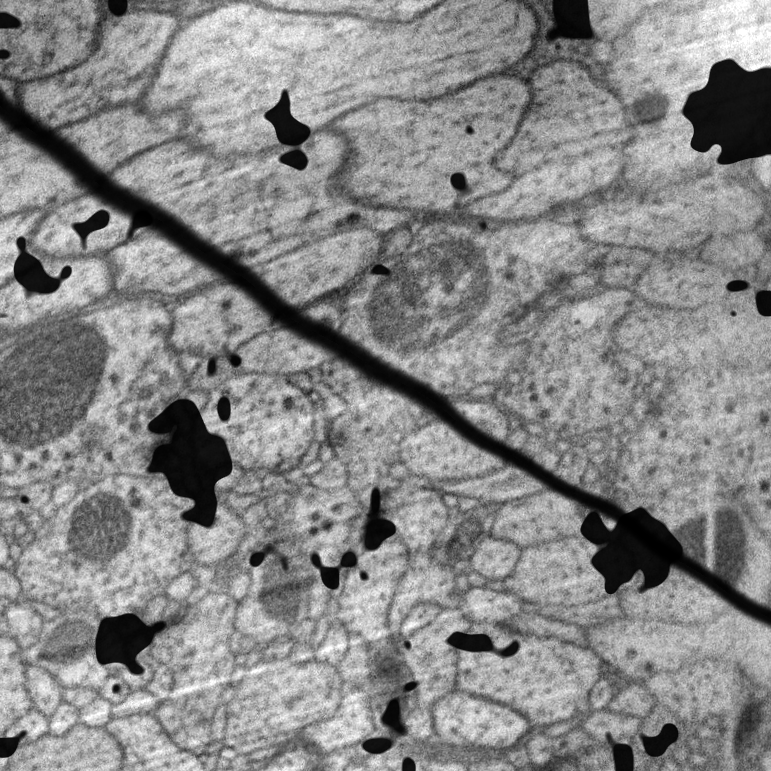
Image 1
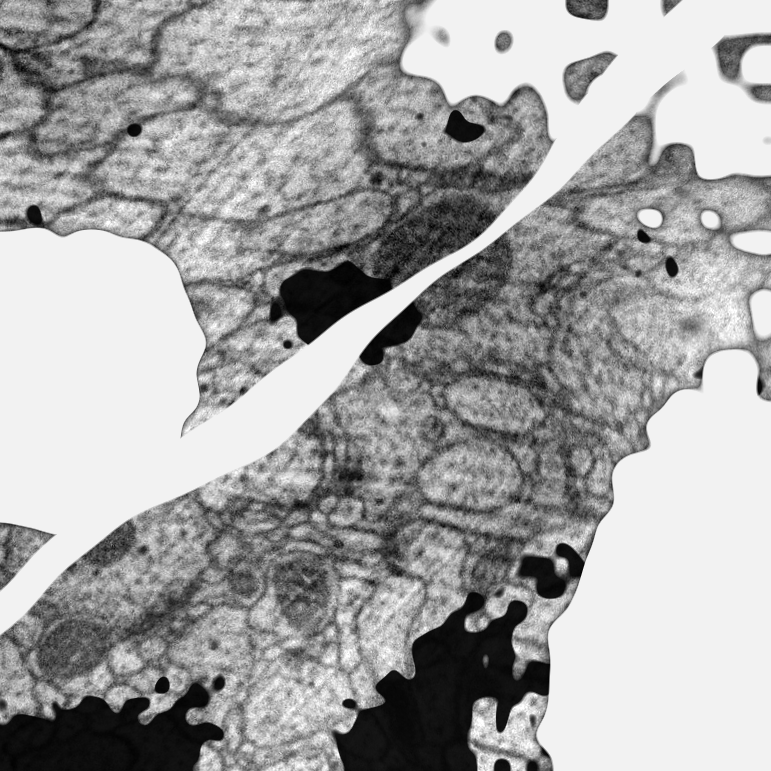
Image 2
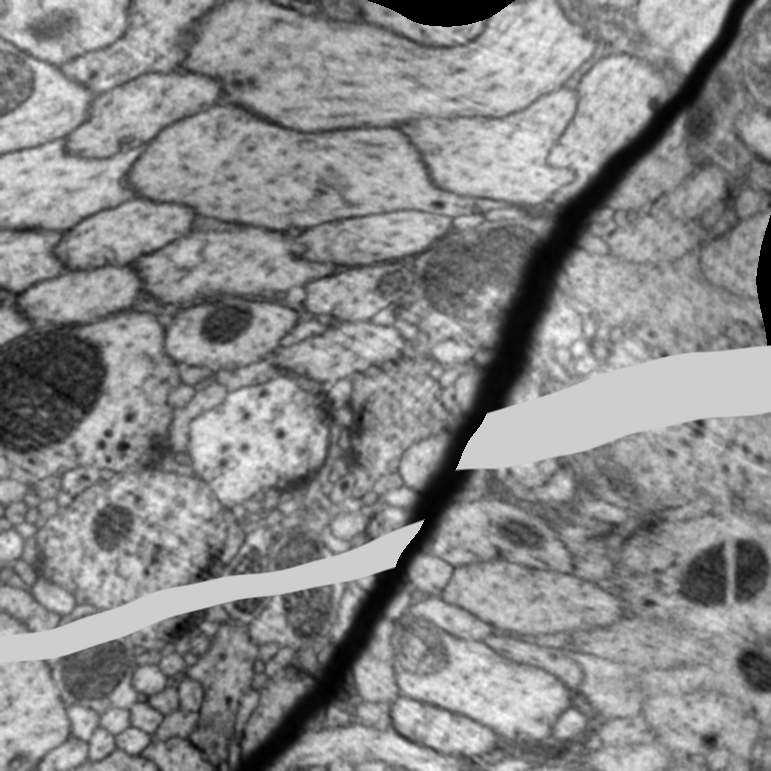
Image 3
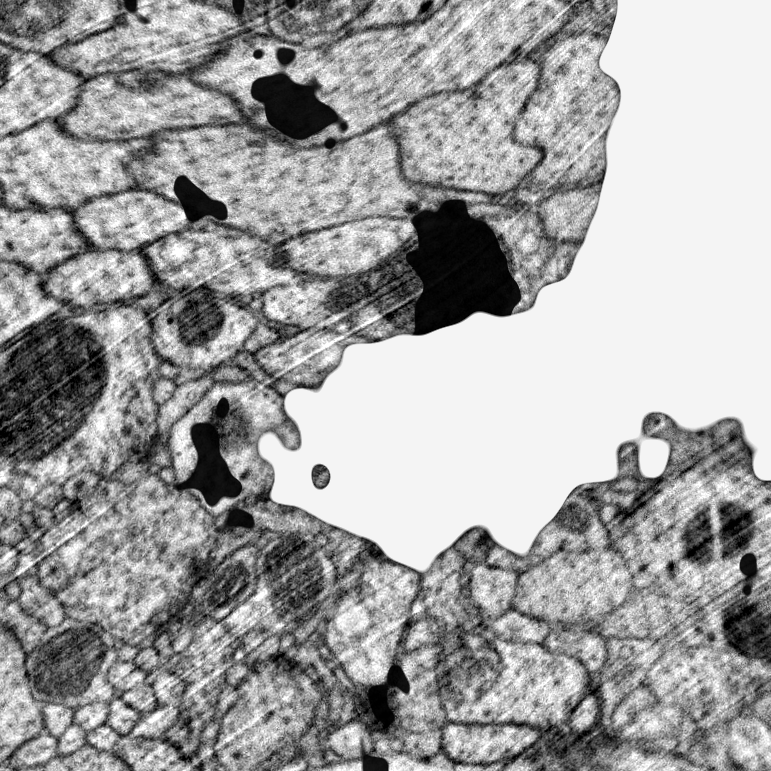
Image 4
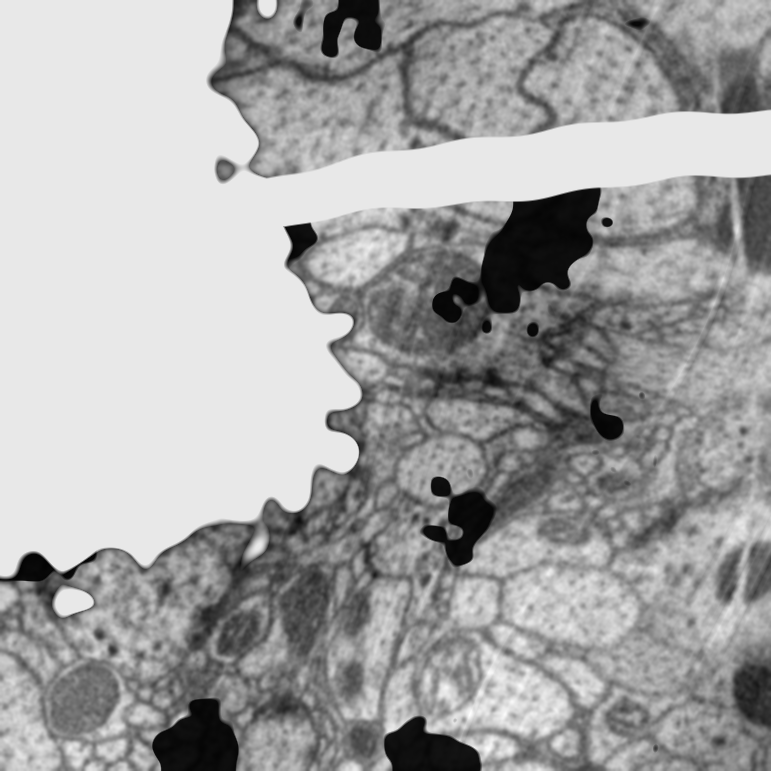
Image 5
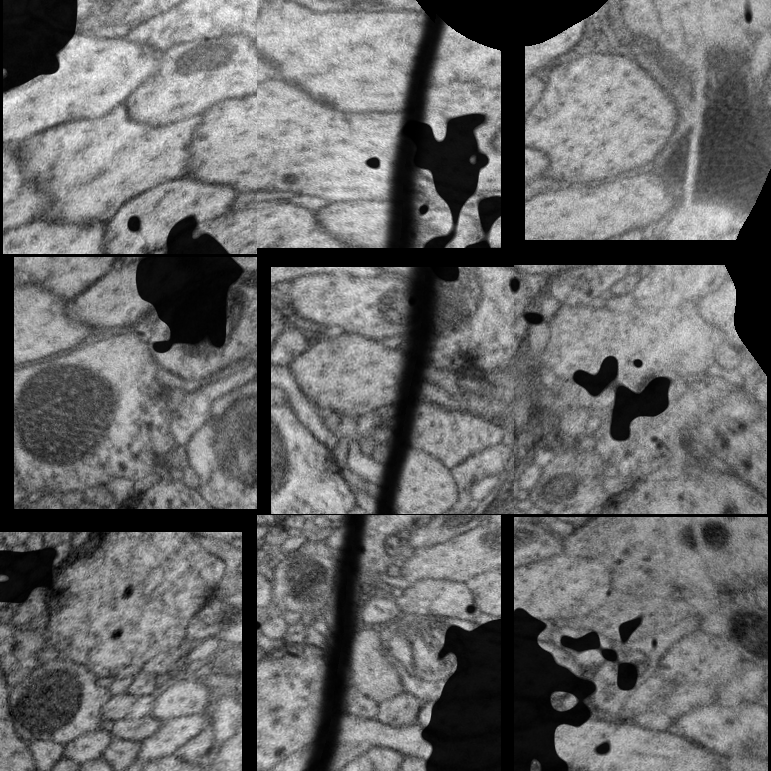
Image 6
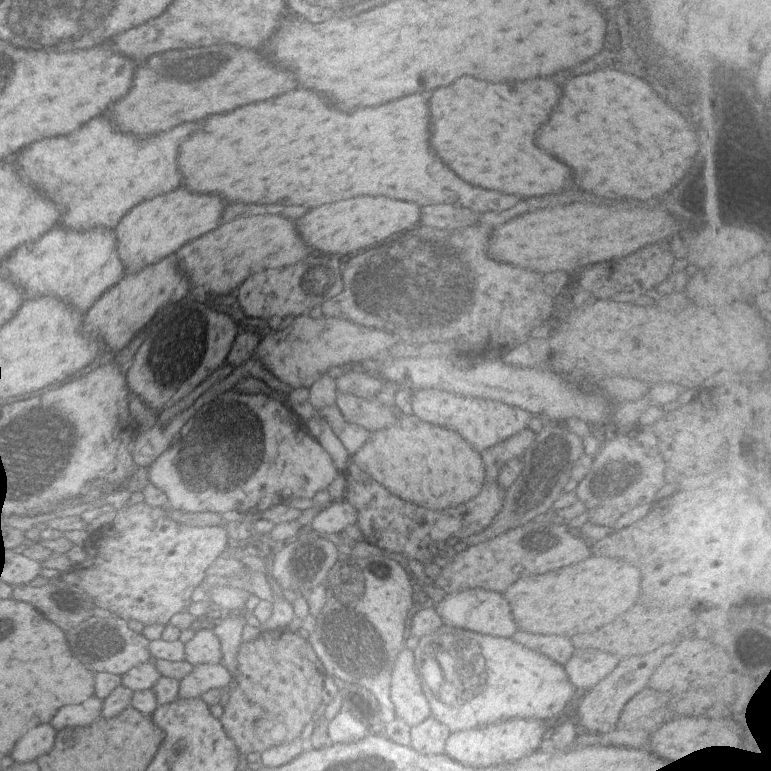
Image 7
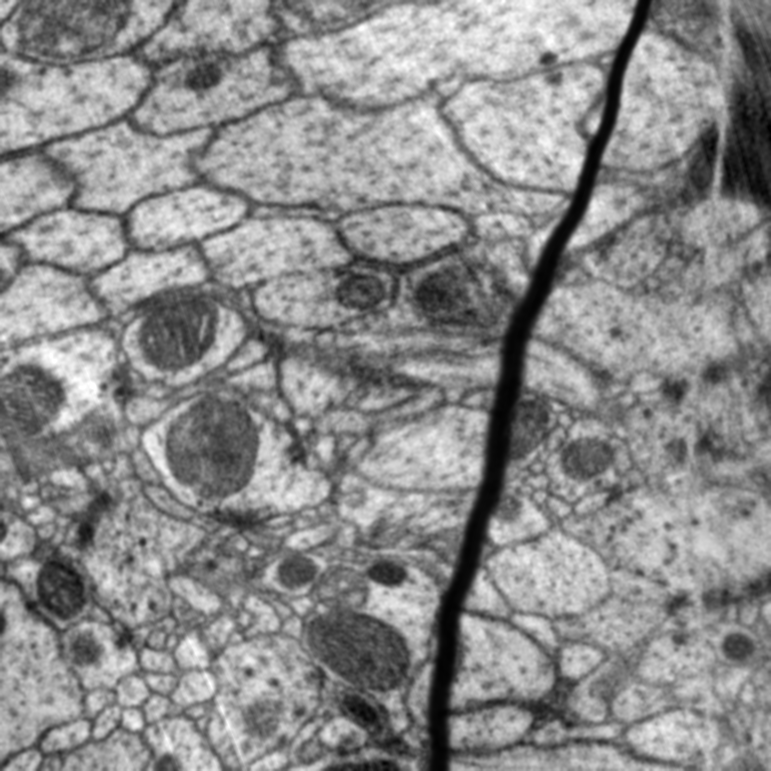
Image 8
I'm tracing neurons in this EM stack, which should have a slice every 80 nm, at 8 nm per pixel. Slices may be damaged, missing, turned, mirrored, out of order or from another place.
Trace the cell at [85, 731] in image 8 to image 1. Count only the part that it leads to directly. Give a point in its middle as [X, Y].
[33, 725]

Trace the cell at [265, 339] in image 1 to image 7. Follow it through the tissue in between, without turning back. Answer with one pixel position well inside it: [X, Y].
[298, 349]

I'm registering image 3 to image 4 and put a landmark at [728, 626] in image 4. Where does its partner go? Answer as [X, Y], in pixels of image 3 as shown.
[741, 666]

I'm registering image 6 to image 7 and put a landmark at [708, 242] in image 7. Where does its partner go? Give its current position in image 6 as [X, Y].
[681, 218]

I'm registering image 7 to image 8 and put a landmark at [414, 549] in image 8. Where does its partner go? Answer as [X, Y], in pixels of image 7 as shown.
[400, 552]

